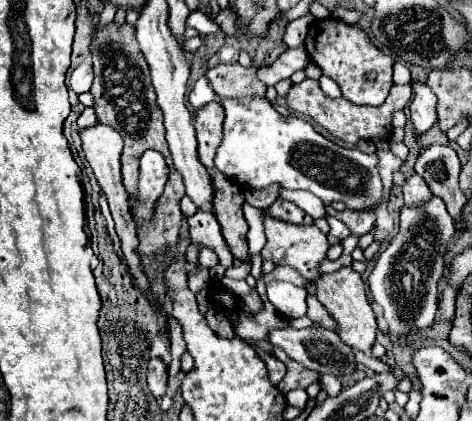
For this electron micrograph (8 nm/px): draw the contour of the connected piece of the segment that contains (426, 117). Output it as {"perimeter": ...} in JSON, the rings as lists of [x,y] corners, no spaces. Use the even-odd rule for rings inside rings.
{"perimeter":[[[413,82],[413,100],[409,104],[409,110],[417,134],[427,132],[433,126],[433,122],[437,122],[435,104],[437,98],[433,96],[433,90],[425,82]]]}

